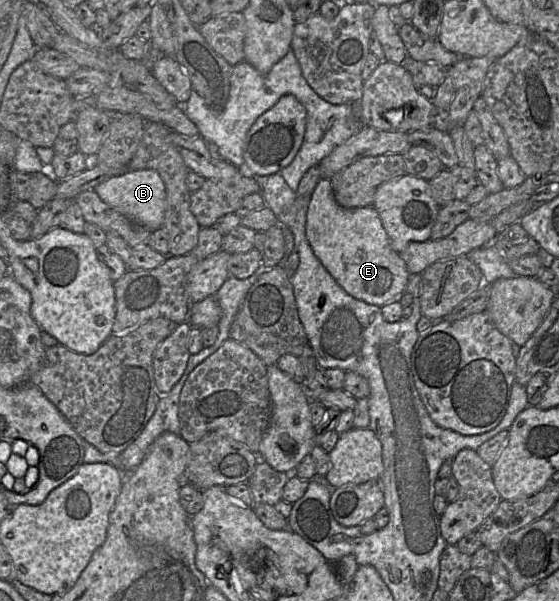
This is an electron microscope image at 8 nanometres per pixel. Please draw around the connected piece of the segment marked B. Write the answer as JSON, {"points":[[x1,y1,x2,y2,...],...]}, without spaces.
{"points":[[155,170,127,171,120,176,110,177,98,184,94,191,100,199,113,209,151,232,161,228,166,209,166,188]]}

